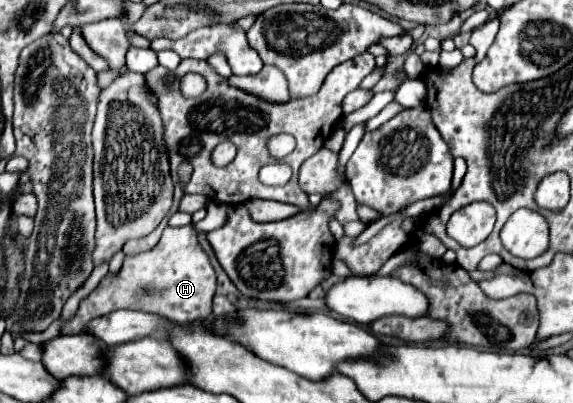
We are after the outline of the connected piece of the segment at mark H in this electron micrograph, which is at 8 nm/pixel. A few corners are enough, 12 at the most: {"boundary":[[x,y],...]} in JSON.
{"boundary":[[190,224],[126,256],[60,332],[142,310],[176,324],[212,312],[216,274]]}

